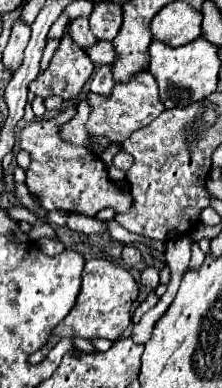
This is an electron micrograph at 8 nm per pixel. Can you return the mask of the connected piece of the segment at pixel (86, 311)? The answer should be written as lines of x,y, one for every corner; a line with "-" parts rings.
106,259
88,261
82,273
82,289
80,289
74,309
54,329
46,345
30,357
30,363
40,363
62,337
84,337
84,339
104,337
104,339
116,341
124,333
124,329
130,325
130,309
136,299
138,299
138,283
126,269

